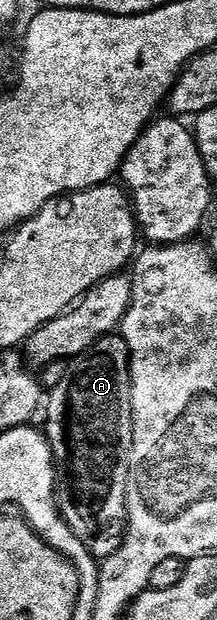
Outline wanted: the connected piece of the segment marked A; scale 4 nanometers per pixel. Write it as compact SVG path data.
M120 335L105 336L68 361L62 382L48 393L44 412L43 431L53 451L53 467L57 469L57 509L67 522L71 536L91 555L97 556L98 561L103 561L121 548L129 522L125 495L129 447L133 441L133 411L129 393L129 350Z

